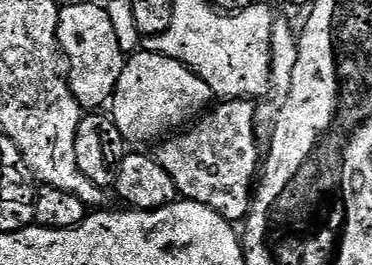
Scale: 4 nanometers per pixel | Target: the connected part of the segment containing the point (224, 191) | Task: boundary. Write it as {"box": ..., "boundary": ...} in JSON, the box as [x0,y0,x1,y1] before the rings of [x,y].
{"box":[152,100,260,224],"boundary":[[[222,100],[217,104],[218,107],[215,105],[209,112],[203,113],[185,132],[175,133],[159,141],[156,146],[158,151],[153,151],[152,156],[160,168],[172,176],[172,184],[176,184],[179,195],[185,201],[204,204],[217,210],[231,224],[242,224],[250,216],[252,199],[256,193],[256,179],[260,174],[258,134],[254,131],[255,103],[250,100]]]}

